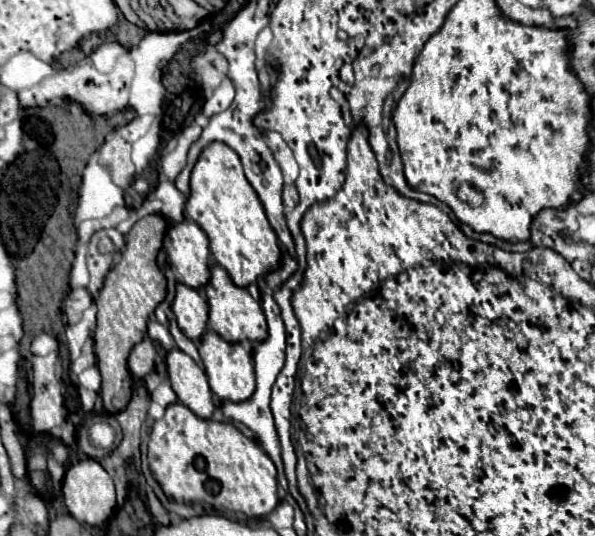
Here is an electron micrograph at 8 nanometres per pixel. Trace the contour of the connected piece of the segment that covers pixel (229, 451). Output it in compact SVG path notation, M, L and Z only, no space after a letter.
M181 403L169 405L165 417L155 421L147 459L155 481L171 501L203 501L219 511L239 511L247 517L265 517L279 503L277 469L267 453L235 425L199 419Z

